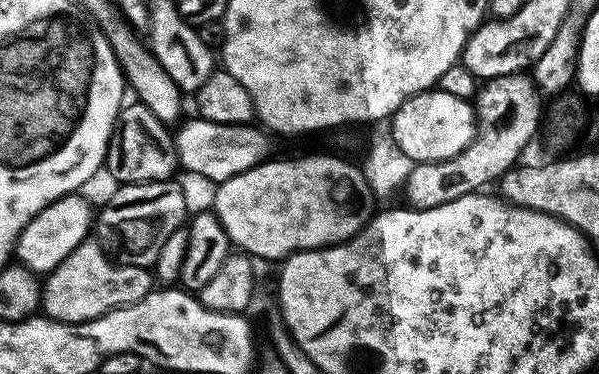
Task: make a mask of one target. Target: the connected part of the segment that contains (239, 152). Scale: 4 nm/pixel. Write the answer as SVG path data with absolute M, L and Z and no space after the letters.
M194 117L191 123L183 125L174 135L174 149L178 152L181 170L191 171L211 179L214 185L231 179L233 175L244 173L269 155L271 136L254 125L233 127L227 123L213 123L201 117Z

